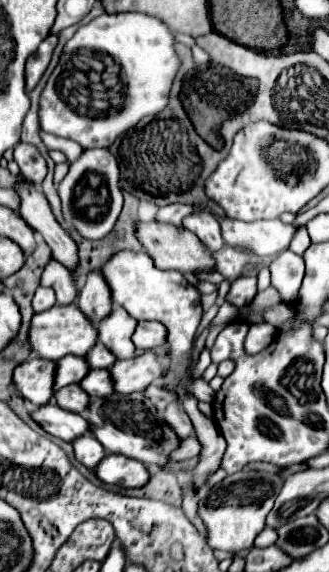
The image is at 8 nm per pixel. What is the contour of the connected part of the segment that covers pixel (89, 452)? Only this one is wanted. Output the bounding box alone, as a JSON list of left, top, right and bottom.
[73,433,105,469]

